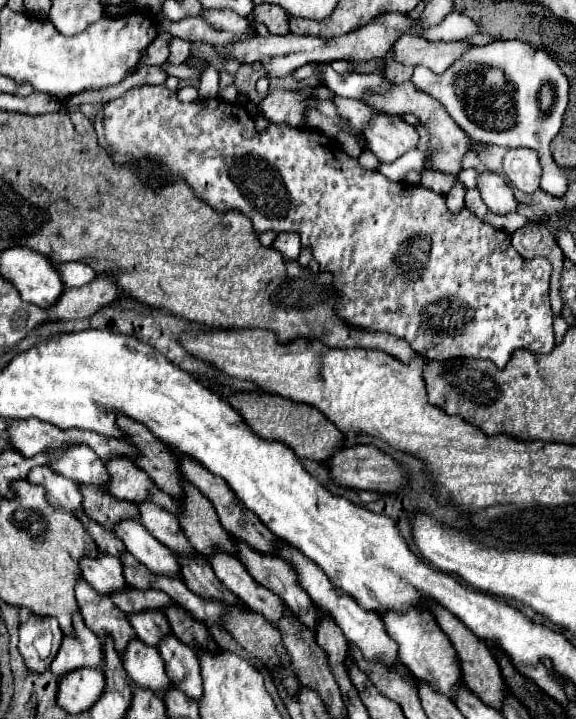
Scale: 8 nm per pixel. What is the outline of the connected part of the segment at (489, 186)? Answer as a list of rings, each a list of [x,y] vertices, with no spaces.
[[[493,172],[477,174],[477,188],[481,192],[481,200],[487,204],[487,208],[495,214],[509,214],[517,212],[517,200],[513,196],[511,186]]]

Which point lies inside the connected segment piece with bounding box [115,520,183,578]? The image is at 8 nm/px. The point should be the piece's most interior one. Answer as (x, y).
(145, 547)

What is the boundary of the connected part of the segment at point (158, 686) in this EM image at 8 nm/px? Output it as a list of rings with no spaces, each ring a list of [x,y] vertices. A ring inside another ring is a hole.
[[[131,640],[127,650],[121,654],[123,666],[137,686],[147,690],[167,690],[173,682],[165,674],[165,662],[157,648],[143,644],[141,640]]]

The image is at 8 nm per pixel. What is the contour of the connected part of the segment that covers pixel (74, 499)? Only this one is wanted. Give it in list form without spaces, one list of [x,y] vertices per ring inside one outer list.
[[[35,466],[29,472],[27,480],[31,484],[41,484],[47,492],[47,498],[51,498],[51,502],[55,502],[55,506],[59,506],[61,510],[67,510],[71,514],[83,512],[83,496],[79,492],[79,486],[57,474],[53,468]]]

